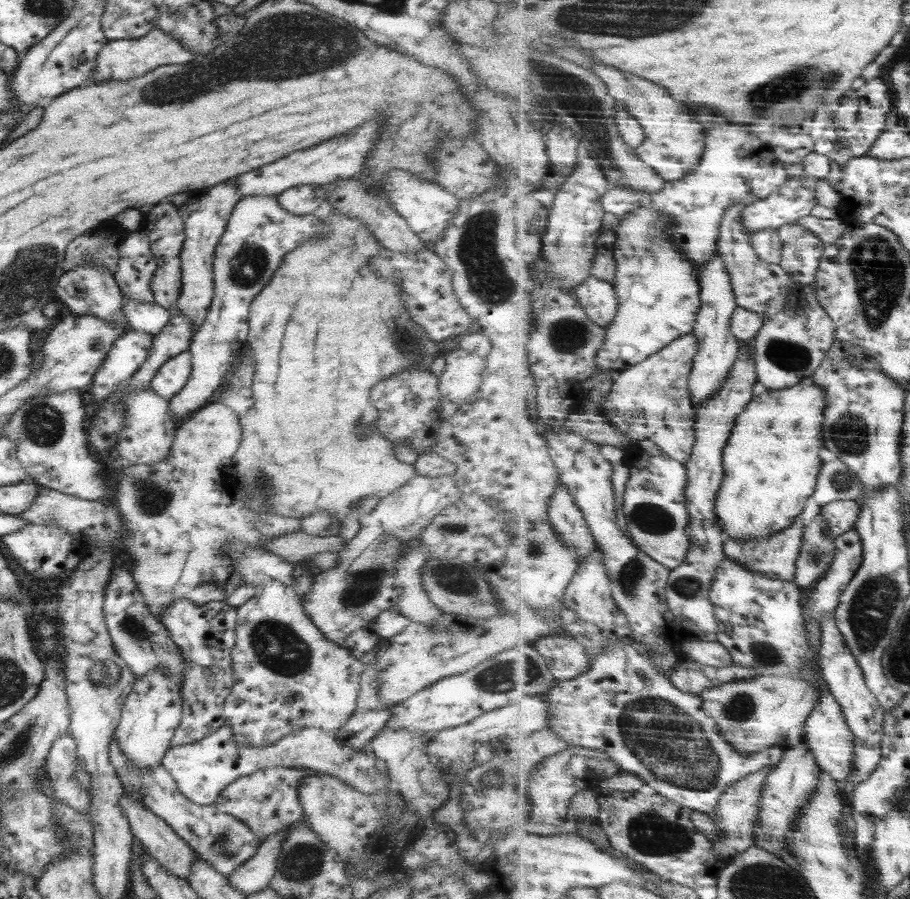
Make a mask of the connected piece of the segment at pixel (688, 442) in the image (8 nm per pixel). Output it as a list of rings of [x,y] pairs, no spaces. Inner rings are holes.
[[[692,332],[643,363],[621,372],[612,392],[601,404],[609,422],[625,432],[632,443],[644,445],[654,442],[675,459],[684,464],[690,462],[697,443],[698,414],[689,382],[700,348],[702,342]]]

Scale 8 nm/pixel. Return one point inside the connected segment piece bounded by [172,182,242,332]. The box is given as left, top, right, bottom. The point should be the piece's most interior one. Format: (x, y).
(205, 211)

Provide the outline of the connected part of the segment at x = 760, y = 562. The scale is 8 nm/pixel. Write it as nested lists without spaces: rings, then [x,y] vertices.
[[[802,518],[795,519],[795,523],[790,528],[773,534],[769,538],[761,538],[760,540],[747,540],[747,538],[728,538],[725,544],[727,556],[731,556],[740,564],[743,564],[750,570],[755,570],[759,574],[765,574],[770,578],[781,578],[782,580],[797,580],[798,563],[797,560],[803,551],[805,543],[806,527]]]

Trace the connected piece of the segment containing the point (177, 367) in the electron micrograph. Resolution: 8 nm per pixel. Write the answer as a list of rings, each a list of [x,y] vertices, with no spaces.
[[[185,351],[167,360],[152,378],[151,389],[168,399],[178,394],[190,376],[191,357],[190,352]]]

